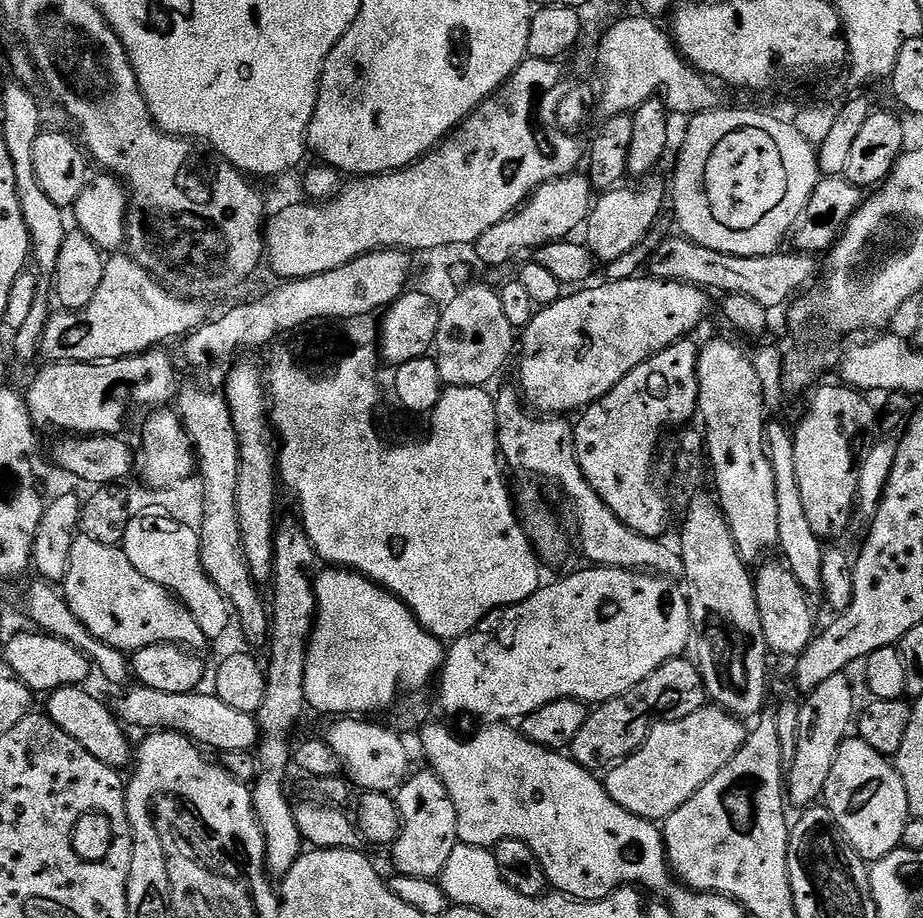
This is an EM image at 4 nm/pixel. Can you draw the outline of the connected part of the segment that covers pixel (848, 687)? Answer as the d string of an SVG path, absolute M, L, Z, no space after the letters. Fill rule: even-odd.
M842 671L834 674L834 678L826 678L826 682L807 693L800 704L798 750L794 750L794 762L786 768L786 800L789 805L797 804L797 809L815 805L823 797L834 758L838 758L841 744L849 739L851 732L848 731L851 728L853 731L858 704L856 708L856 692L848 675L847 671Z

